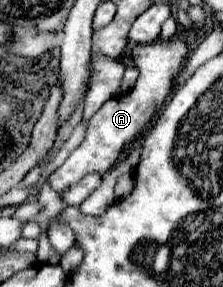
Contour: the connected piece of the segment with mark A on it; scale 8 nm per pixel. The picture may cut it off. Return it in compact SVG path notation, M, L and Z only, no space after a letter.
M177 39L157 41L151 45L137 45L133 49L133 63L139 69L139 79L135 87L125 95L105 101L103 107L93 115L93 119L87 125L83 143L69 155L69 159L65 159L65 163L55 173L51 173L51 187L57 193L65 191L87 173L103 175L113 167L113 163L121 157L123 149L141 135L147 123L151 123L155 111L163 105L167 95L171 93L173 79L179 73L187 51L189 51L187 43Z

